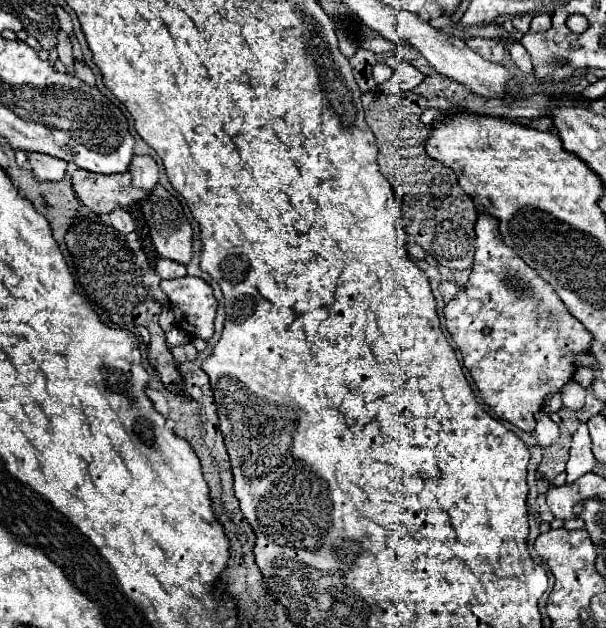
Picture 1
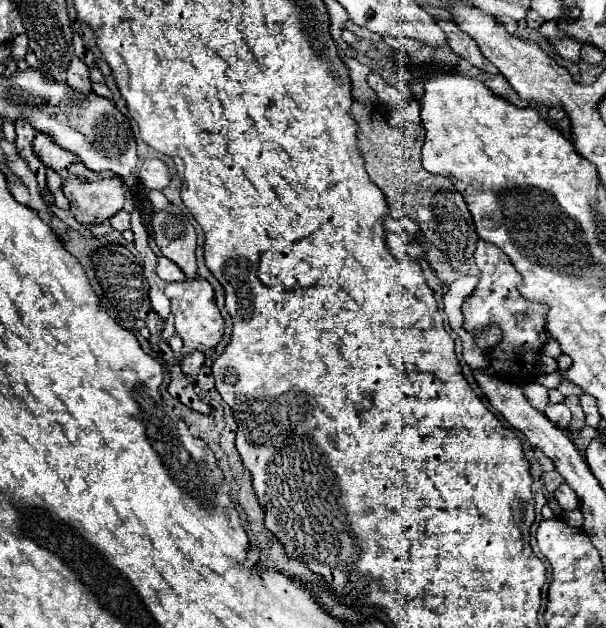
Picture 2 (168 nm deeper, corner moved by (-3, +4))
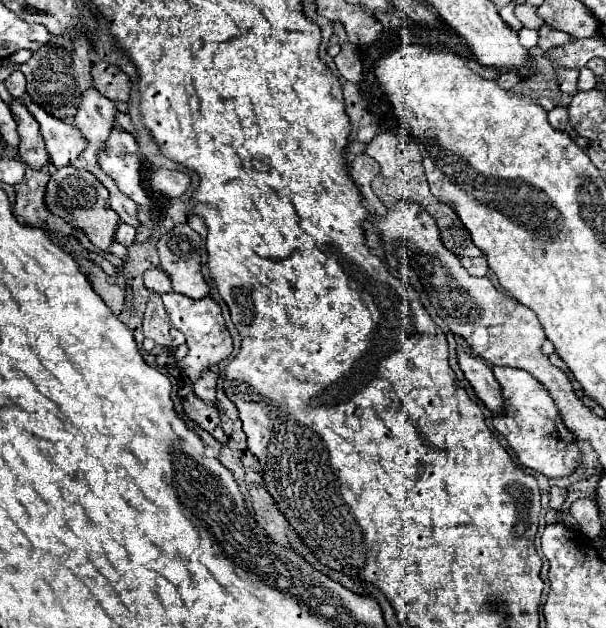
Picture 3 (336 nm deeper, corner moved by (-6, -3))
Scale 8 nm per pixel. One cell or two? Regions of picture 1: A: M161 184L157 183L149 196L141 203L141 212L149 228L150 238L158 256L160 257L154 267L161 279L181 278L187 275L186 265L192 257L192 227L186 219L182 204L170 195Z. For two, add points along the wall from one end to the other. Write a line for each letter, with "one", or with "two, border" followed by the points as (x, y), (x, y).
A: two, border (160, 258), (166, 257), (185, 265)

